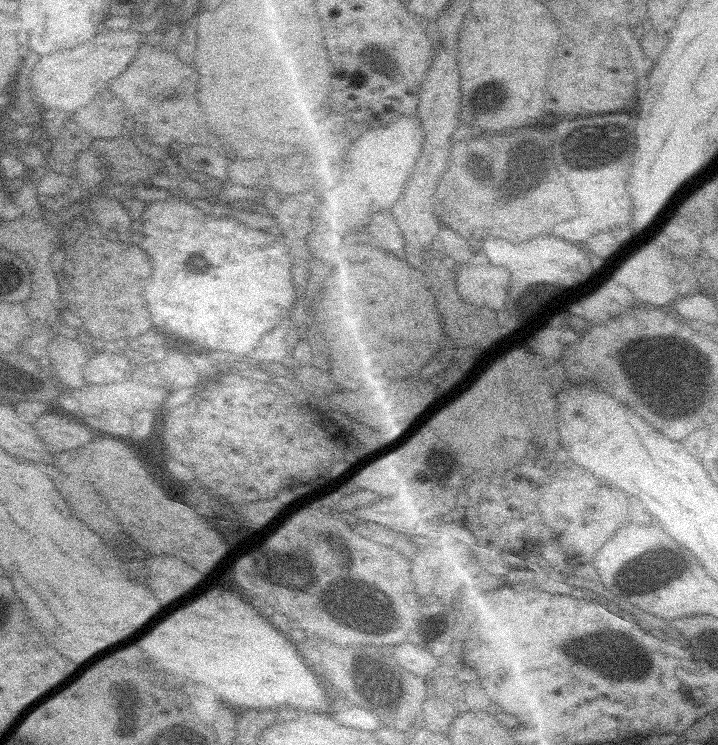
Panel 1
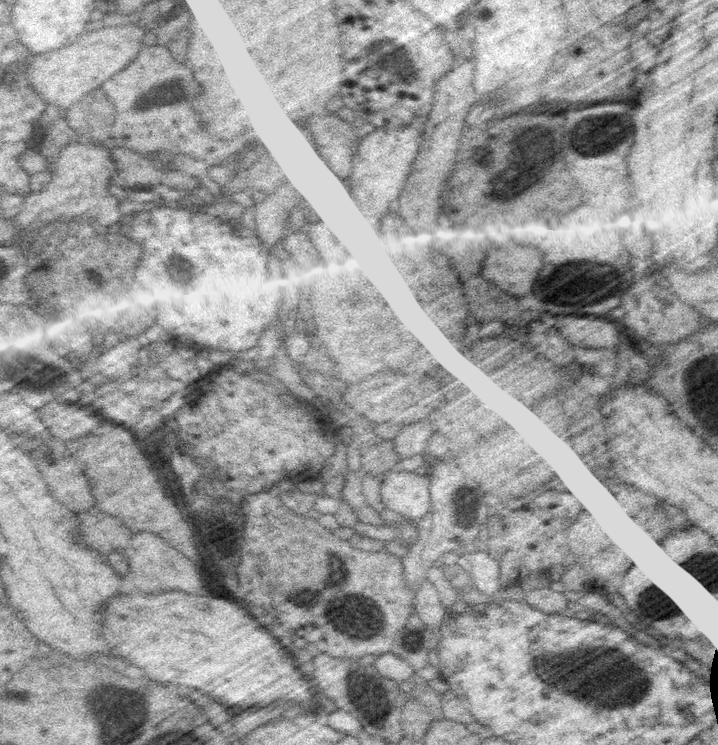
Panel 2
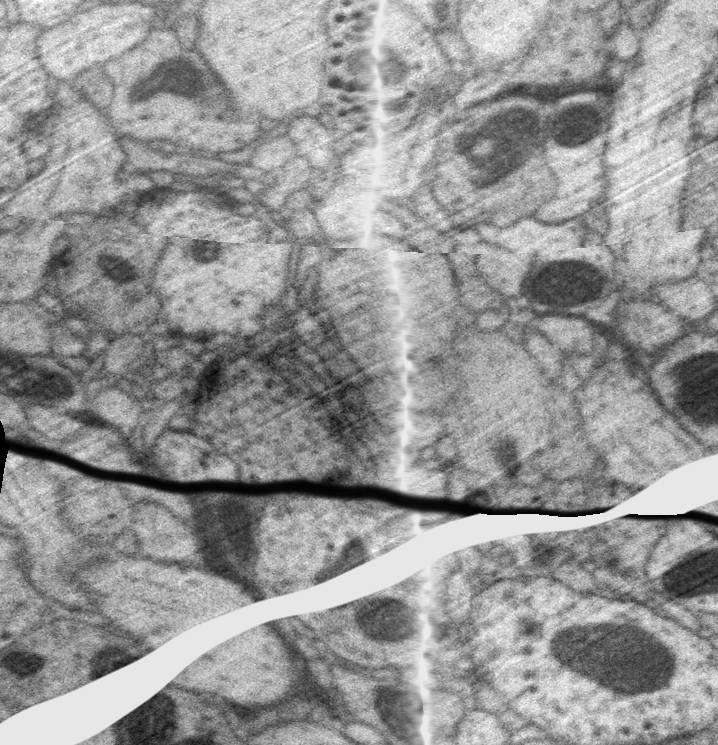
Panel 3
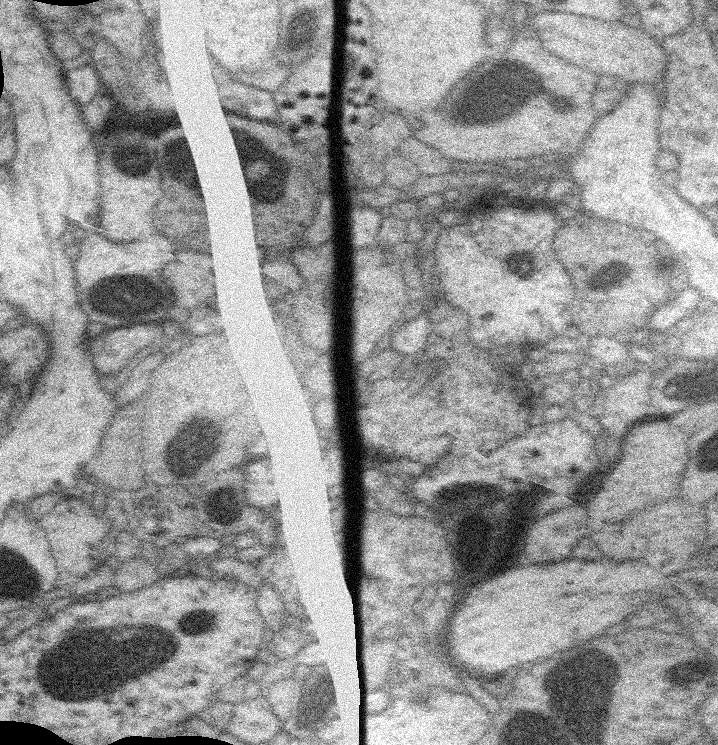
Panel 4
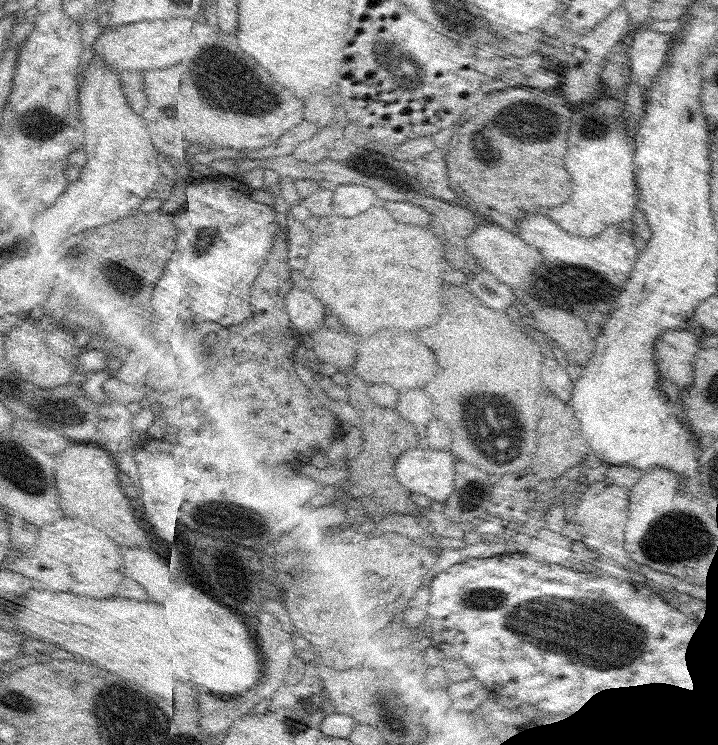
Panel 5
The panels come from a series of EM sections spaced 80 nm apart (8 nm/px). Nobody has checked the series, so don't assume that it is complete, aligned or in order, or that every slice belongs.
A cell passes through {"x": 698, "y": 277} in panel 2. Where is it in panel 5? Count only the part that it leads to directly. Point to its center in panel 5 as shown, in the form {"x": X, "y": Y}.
{"x": 717, "y": 312}

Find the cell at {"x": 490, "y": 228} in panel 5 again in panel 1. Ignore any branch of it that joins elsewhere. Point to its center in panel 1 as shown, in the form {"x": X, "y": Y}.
{"x": 486, "y": 287}

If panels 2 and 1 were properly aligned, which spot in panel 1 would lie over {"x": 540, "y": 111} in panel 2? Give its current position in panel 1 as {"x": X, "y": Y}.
{"x": 535, "y": 119}

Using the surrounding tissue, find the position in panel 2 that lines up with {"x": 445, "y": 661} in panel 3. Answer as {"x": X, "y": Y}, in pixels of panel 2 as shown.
{"x": 413, "y": 670}

